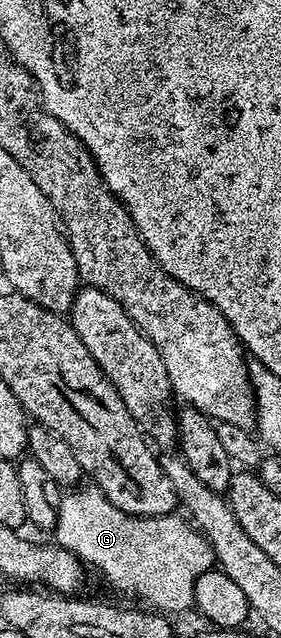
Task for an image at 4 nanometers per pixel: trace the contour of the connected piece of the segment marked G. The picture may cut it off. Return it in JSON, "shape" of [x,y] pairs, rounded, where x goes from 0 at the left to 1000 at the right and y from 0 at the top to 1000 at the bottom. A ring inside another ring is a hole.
{"shape":[[[306,762],[221,777],[214,810],[185,834],[189,843],[206,843],[196,845],[203,856],[231,857],[295,884],[320,887],[324,882],[342,893],[363,895],[367,904],[413,925],[537,945],[520,948],[566,959],[680,956],[694,908],[769,882],[730,840],[658,812],[630,813],[619,804],[520,812],[463,809],[406,796],[349,763]]]}

